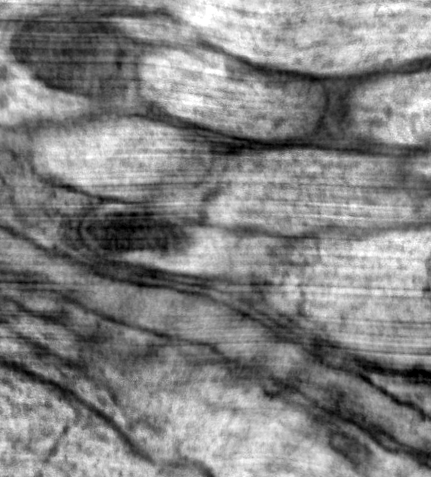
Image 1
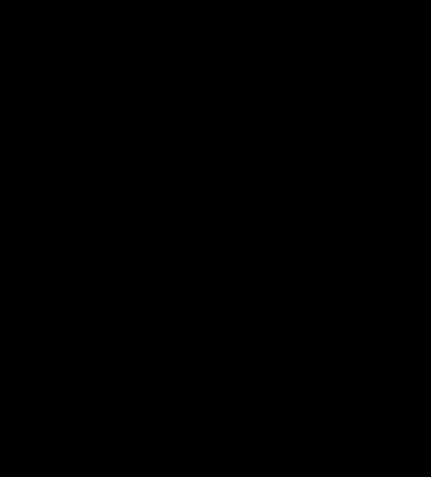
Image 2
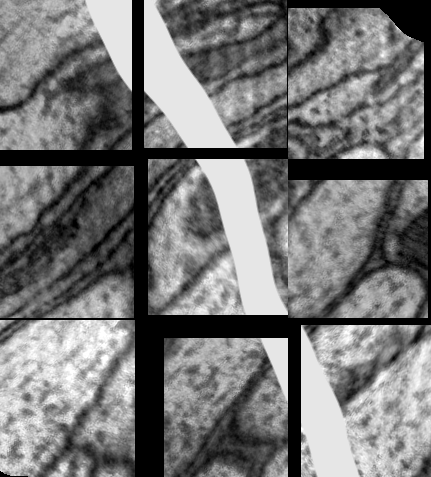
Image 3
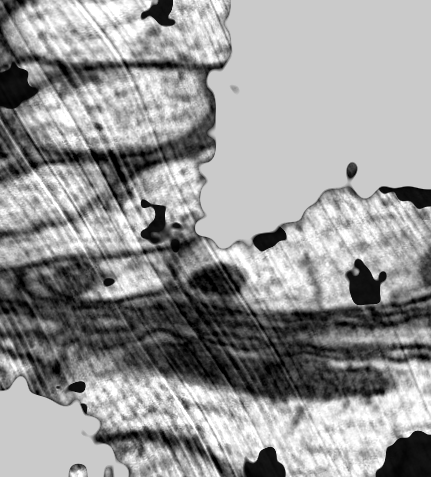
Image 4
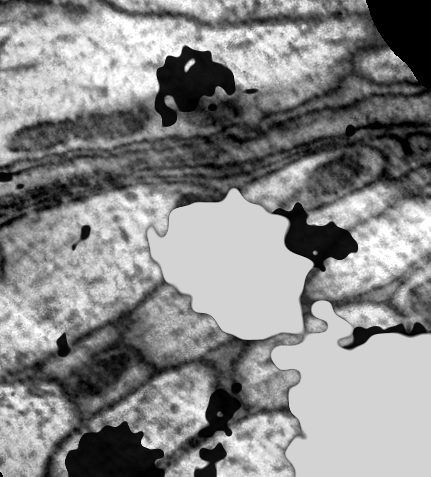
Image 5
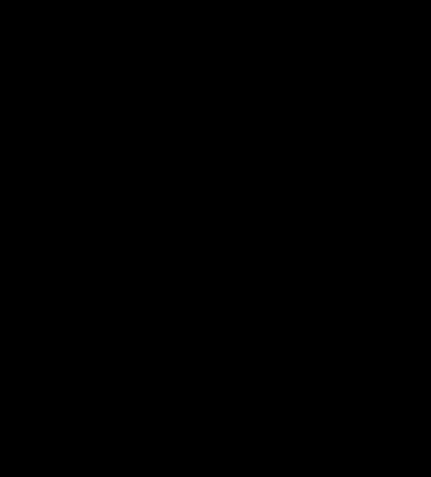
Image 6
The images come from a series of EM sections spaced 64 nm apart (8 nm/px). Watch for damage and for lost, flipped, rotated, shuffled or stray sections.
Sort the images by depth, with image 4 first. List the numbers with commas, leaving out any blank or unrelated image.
4, 5, 1, 3

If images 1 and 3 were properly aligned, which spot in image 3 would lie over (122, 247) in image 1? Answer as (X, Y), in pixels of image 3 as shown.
(271, 132)

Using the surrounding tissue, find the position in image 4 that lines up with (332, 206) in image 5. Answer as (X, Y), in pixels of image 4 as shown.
(92, 247)

